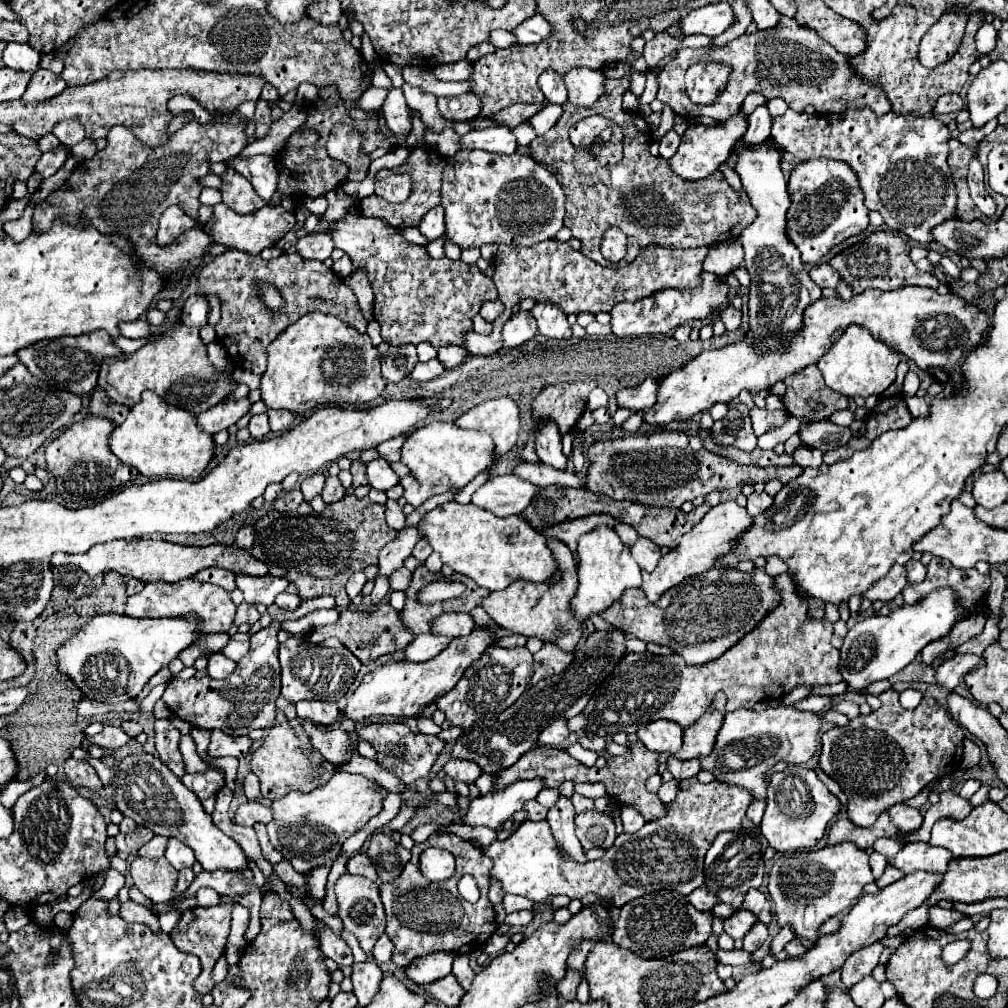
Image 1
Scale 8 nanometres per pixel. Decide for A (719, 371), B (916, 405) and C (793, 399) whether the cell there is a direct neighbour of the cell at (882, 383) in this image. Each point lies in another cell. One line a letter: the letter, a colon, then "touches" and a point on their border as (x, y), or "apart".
A: touches (868, 332)
B: apart
C: touches (827, 384)

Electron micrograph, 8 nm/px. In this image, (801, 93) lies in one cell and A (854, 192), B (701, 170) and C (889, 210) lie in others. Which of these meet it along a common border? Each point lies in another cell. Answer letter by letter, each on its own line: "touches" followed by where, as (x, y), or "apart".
A: apart
B: touches (730, 117)
C: touches (856, 107)

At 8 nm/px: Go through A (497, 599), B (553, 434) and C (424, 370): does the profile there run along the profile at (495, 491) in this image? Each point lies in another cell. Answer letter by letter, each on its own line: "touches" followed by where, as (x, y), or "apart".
A: apart
B: apart
C: apart

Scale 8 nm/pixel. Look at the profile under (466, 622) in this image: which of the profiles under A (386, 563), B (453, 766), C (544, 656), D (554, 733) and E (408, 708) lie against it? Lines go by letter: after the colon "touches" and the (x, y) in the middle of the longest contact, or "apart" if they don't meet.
A: apart
B: apart
C: apart
D: apart
E: touches (465, 635)

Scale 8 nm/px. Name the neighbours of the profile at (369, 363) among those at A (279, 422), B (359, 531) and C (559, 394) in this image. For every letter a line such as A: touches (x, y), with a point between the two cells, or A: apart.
A: touches (284, 409)
B: apart
C: apart

